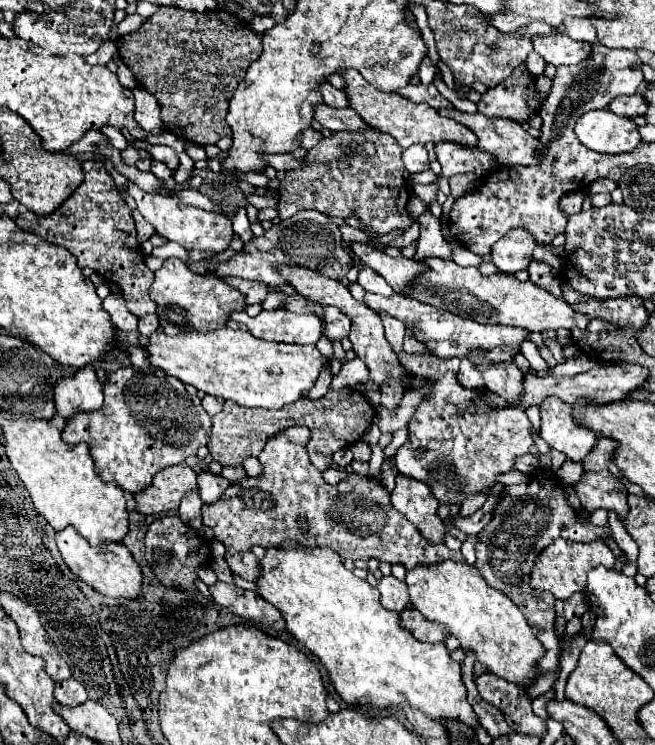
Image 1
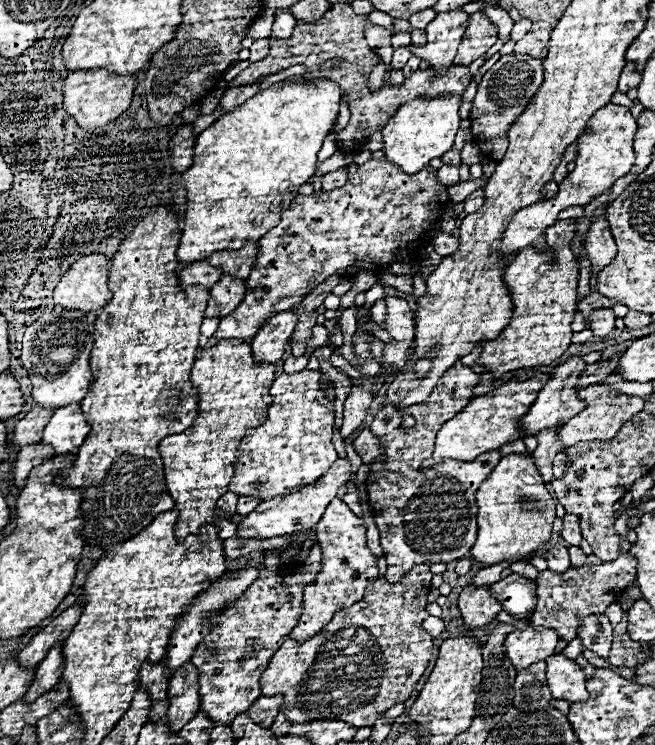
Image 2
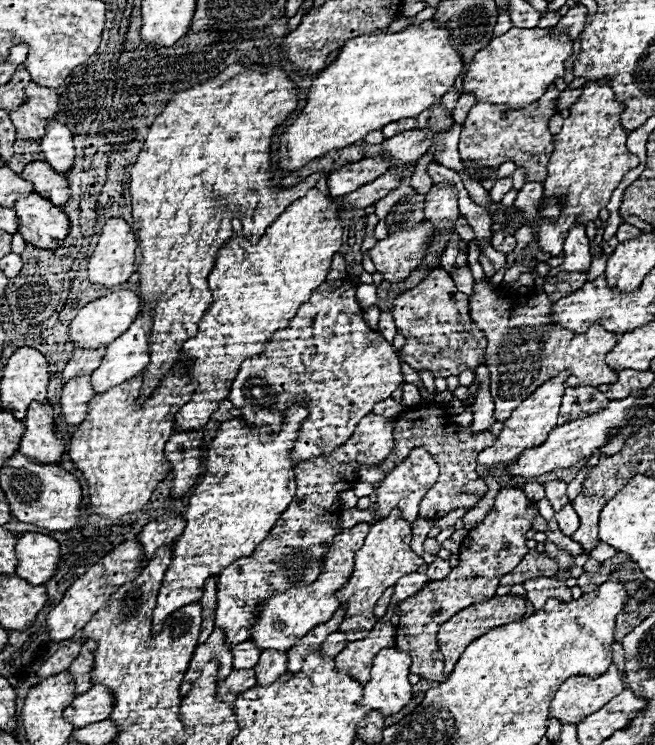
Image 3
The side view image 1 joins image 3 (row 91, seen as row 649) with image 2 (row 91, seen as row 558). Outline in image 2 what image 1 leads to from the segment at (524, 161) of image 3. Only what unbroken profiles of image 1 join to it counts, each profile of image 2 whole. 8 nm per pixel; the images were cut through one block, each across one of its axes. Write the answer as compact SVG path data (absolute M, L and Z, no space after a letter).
M508 54L502 56L480 80L476 96L474 96L474 108L470 112L472 122L472 136L474 144L486 154L490 160L502 160L506 146L508 146L508 128L514 124L514 120L524 112L530 98L542 84L542 60L530 58L524 54Z

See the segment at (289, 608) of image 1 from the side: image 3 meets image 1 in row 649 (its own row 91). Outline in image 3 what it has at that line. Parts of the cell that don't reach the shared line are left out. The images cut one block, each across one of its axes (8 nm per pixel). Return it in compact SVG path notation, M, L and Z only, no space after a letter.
M426 20L420 26L408 26L392 34L376 30L348 40L340 48L338 58L326 68L322 68L320 74L312 80L304 110L280 134L280 146L278 146L280 174L296 172L314 158L328 154L330 150L360 144L364 136L368 136L374 130L382 130L390 122L416 118L420 112L440 102L440 98L450 90L460 72L462 72L462 58L458 58L458 52L454 52L450 44L450 32L446 32L446 28L438 28L432 20Z

